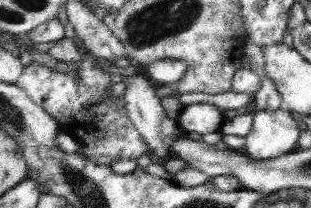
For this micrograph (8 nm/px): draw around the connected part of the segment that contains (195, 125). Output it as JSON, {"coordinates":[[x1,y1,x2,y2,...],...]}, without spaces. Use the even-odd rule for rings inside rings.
{"coordinates":[[205,102,185,105,177,117,178,125,185,134,220,132,225,121,221,112,219,107]]}

